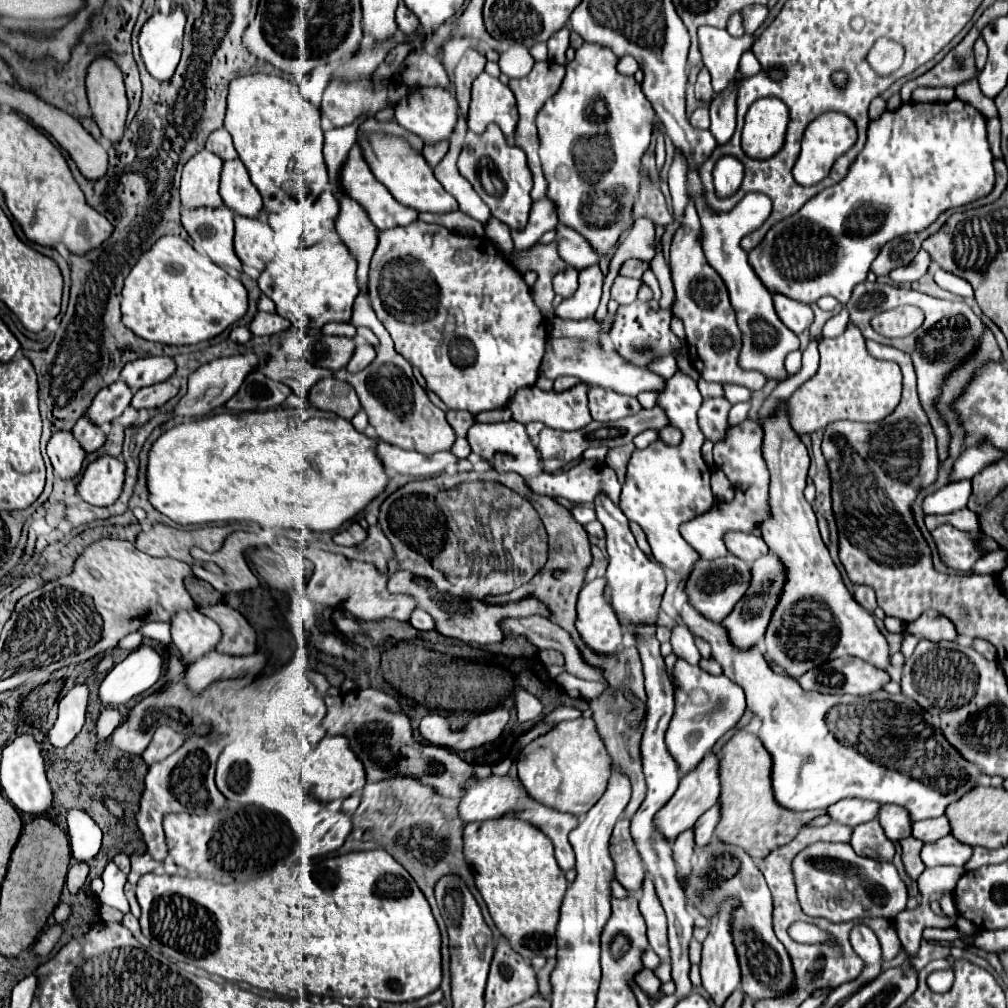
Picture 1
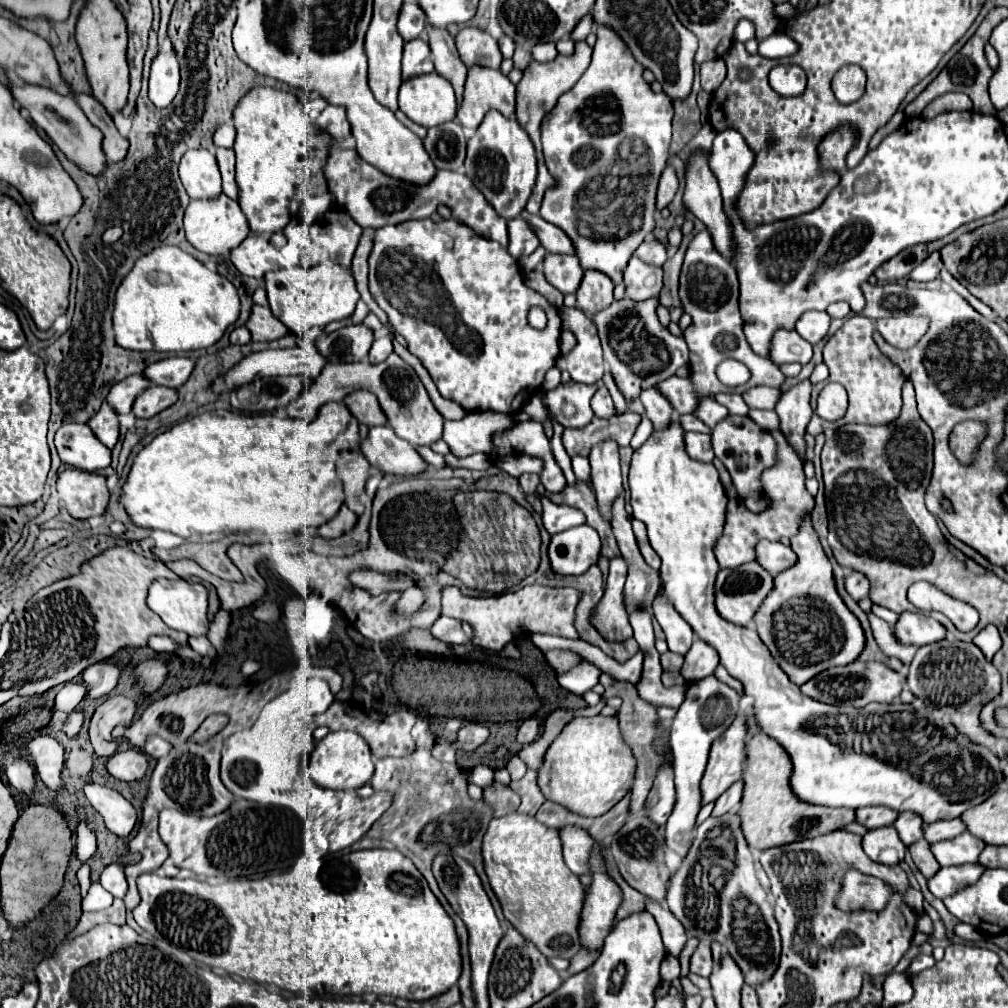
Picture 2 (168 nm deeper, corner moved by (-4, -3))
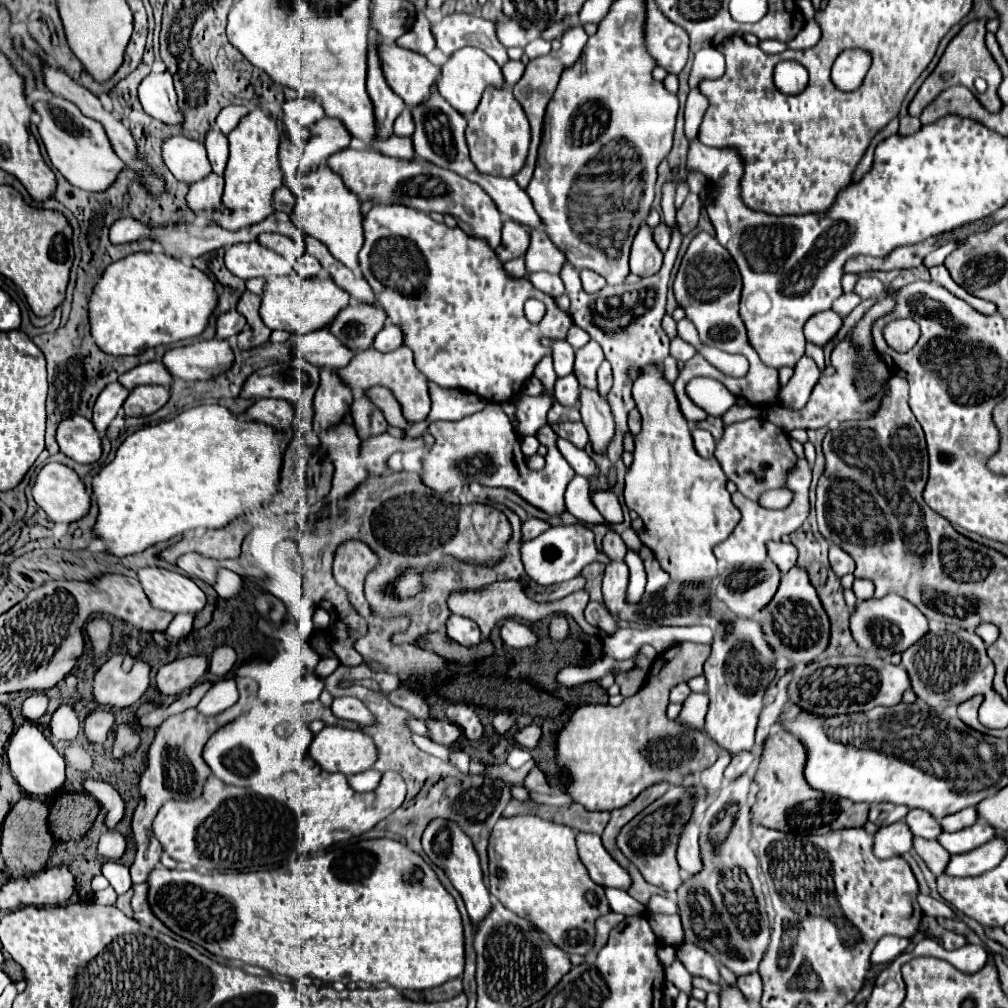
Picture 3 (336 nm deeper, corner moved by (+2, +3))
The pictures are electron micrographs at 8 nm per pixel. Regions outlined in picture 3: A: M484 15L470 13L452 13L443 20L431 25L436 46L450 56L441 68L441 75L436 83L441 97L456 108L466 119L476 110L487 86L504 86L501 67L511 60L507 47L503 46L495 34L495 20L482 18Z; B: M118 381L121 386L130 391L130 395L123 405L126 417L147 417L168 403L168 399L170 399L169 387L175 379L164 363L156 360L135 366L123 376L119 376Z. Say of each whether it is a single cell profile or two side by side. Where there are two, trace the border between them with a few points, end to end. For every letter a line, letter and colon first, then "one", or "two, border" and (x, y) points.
A: two, border (450, 56), (461, 47), (479, 47), (500, 67)
B: two, border (168, 387), (163, 384), (141, 384), (136, 385), (130, 391)

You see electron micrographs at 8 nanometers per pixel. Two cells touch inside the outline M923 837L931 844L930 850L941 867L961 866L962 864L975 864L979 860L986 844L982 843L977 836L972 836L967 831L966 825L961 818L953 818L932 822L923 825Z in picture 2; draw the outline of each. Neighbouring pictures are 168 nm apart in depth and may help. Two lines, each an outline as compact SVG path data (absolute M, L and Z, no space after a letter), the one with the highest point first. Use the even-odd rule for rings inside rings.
M953 818L923 825L923 837L928 843L935 844L941 840L948 840L967 831L961 818Z
M965 831L955 838L941 840L941 842L932 844L930 850L938 864L945 867L975 864L985 847L986 844L983 844L982 840Z

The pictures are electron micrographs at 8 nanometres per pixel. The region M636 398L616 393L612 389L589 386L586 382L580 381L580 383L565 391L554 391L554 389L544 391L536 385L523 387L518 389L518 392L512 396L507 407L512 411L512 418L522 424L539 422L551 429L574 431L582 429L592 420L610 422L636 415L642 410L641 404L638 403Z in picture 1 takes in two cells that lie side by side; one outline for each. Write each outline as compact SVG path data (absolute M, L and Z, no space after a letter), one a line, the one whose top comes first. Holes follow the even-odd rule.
M583 381L565 391L554 391L554 389L544 391L536 385L531 385L518 389L518 392L508 402L507 407L512 411L512 418L522 424L539 422L551 429L574 431L582 429L593 420L589 411L588 392L589 385Z
M589 386L587 396L589 411L594 421L617 421L617 419L636 415L642 410L637 397L622 395L612 391L612 389Z

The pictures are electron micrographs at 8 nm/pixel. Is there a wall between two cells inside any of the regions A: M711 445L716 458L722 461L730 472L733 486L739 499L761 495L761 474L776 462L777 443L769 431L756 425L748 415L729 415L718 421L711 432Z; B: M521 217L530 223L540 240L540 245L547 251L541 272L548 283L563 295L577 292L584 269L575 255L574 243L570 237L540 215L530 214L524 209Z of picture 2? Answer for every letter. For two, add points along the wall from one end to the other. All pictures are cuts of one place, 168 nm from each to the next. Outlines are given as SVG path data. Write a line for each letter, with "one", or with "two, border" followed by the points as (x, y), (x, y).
A: one
B: two, border (547, 253), (561, 254), (574, 255)

